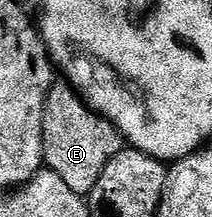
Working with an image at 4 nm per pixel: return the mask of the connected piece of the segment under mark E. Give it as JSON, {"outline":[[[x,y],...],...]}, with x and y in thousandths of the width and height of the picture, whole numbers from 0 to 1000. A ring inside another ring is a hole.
{"outline":[[[250,373],[217,442],[208,484],[208,548],[198,553],[198,664],[208,668],[208,765],[274,793],[274,816],[330,866],[330,885],[406,903],[462,848],[462,811],[481,811],[481,774],[557,719],[557,700],[590,687],[585,631],[547,604],[547,581],[495,558],[472,525],[401,484],[392,456],[316,378]]]}

